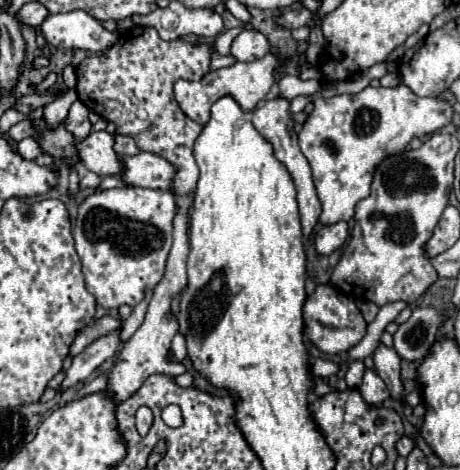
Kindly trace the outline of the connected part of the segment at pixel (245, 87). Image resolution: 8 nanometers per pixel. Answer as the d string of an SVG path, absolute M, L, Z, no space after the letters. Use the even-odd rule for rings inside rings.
M266 54L264 58L258 58L258 60L252 60L252 62L236 62L234 66L230 68L220 68L220 70L210 70L202 80L198 82L188 82L188 80L178 80L174 84L174 96L176 96L176 102L180 104L182 112L192 118L194 122L198 122L200 126L204 126L210 118L210 106L222 98L222 96L232 96L240 108L244 112L252 112L258 102L262 102L266 98L266 94L270 92L272 84L274 84L274 70L276 66L282 64L280 58L272 56L272 54Z

